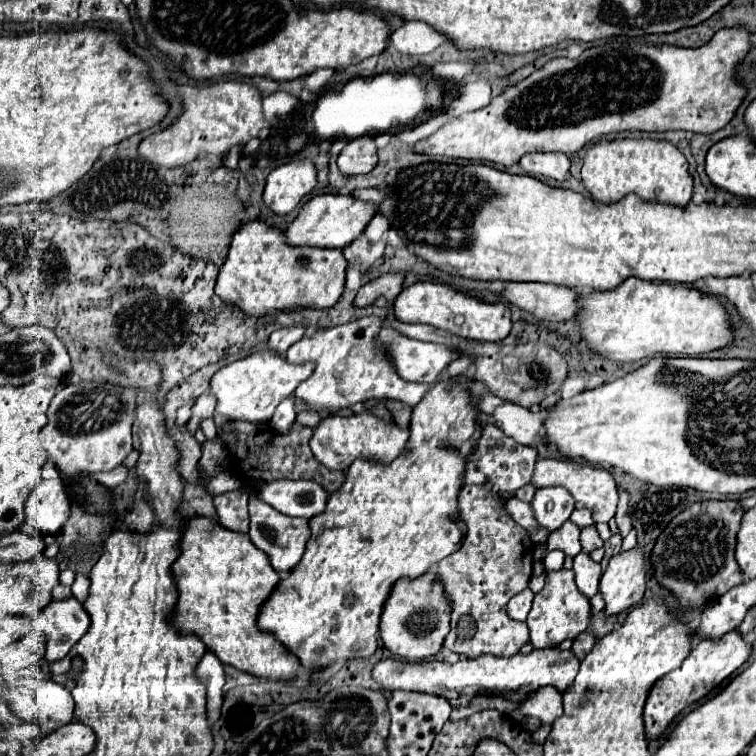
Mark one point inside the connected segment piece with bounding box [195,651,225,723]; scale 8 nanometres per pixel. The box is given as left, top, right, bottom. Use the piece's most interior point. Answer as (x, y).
(209, 670)

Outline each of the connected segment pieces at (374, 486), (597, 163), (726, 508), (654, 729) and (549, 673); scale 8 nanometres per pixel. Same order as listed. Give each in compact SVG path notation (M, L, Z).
M407 443L405 447L411 447L411 451L401 451L401 455L387 467L383 465L375 465L371 461L355 461L347 473L345 473L345 483L333 491L327 499L327 507L323 511L323 515L315 515L309 519L309 531L311 531L311 537L307 541L307 549L299 561L299 565L291 571L291 579L289 575L285 579L281 579L281 583L273 589L273 593L269 595L269 599L261 605L259 609L259 617L257 617L257 627L267 631L267 633L273 633L275 639L279 643L283 643L283 647L293 653L299 663L307 669L325 669L329 665L335 665L335 663L347 663L347 661L355 661L355 659L367 659L375 653L377 649L377 631L379 631L379 615L381 615L381 607L393 587L393 583L401 577L409 577L409 579L415 579L423 573L427 573L429 569L433 569L443 557L455 553L459 547L461 547L461 539L463 539L463 533L461 533L461 527L459 527L459 517L457 517L457 493L459 493L459 487L463 485L461 481L461 475L465 471L465 457L461 455L455 455L455 451L443 451L443 447L435 447L435 443Z
M615 139L615 141L601 141L587 149L583 167L581 167L581 179L585 189L591 193L591 197L599 203L615 203L623 199L627 193L635 193L645 201L659 201L669 203L677 207L685 207L691 201L693 191L693 177L689 175L689 165L683 153L667 143L667 141L655 141L655 139Z
M699 501L673 517L657 537L649 557L653 577L679 601L683 609L697 609L743 583L739 565L735 565L735 535L741 517L743 507L739 501Z
M729 631L727 635L723 635L723 639L715 639L715 641L713 639L703 639L703 641L699 641L691 649L691 653L685 657L681 667L673 669L671 673L661 677L653 685L653 689L647 697L647 703L645 703L645 713L643 713L647 737L649 739L659 739L667 731L671 721L683 709L697 703L707 693L711 693L717 685L721 685L733 671L737 671L747 661L749 653L751 653L751 645L747 645L737 631Z
M533 649L529 655L517 653L511 657L497 655L481 655L475 659L467 659L467 683L475 683L475 687L487 691L533 691L545 685L553 685L559 693L563 693L575 679L579 669L579 659L571 651L559 649Z

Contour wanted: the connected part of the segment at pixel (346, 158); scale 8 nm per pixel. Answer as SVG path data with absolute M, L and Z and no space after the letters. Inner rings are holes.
M371 135L349 141L337 159L343 175L365 175L377 165L377 147Z

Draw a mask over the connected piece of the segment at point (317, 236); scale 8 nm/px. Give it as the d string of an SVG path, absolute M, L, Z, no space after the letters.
M317 195L309 199L293 223L285 231L285 239L293 247L325 247L325 249L343 249L353 239L361 235L369 219L375 215L375 207L371 203L343 197L343 195Z

